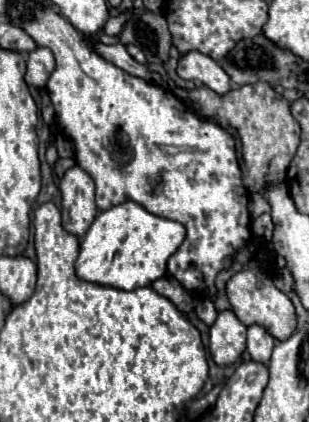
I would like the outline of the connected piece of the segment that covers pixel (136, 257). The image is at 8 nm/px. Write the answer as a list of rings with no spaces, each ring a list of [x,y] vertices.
[[[123,202],[103,210],[85,232],[75,272],[81,280],[111,286],[119,290],[135,290],[151,286],[167,274],[167,260],[185,240],[185,228],[179,222],[155,216],[135,202]]]

